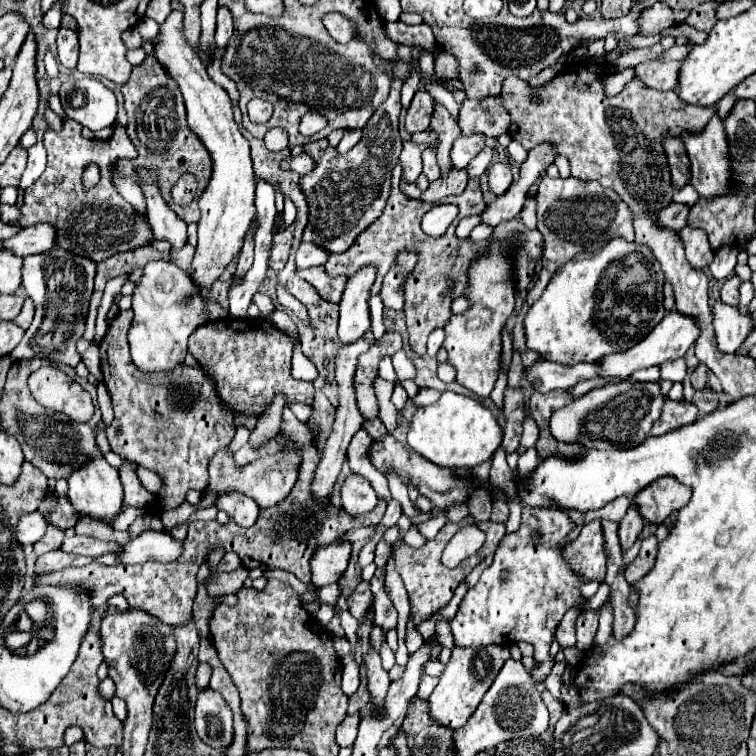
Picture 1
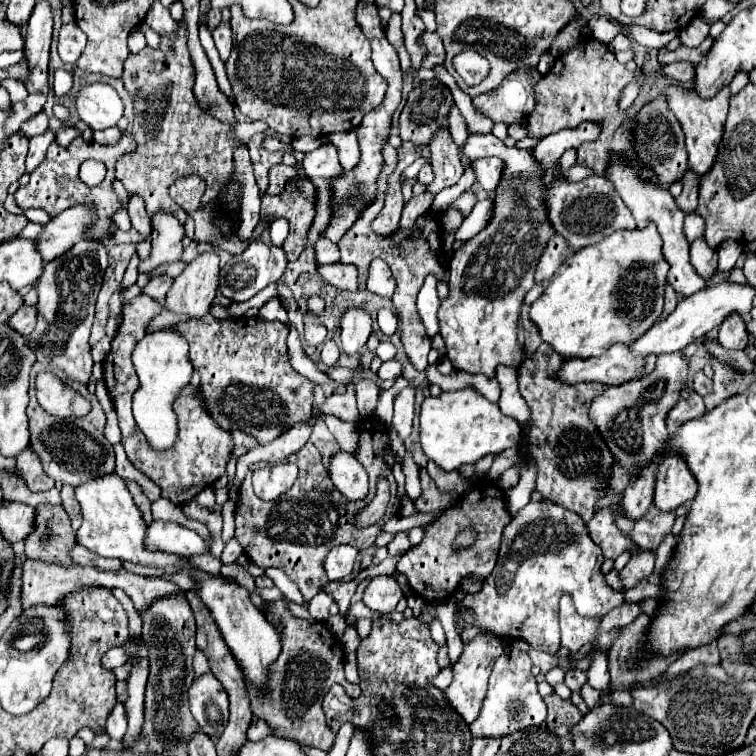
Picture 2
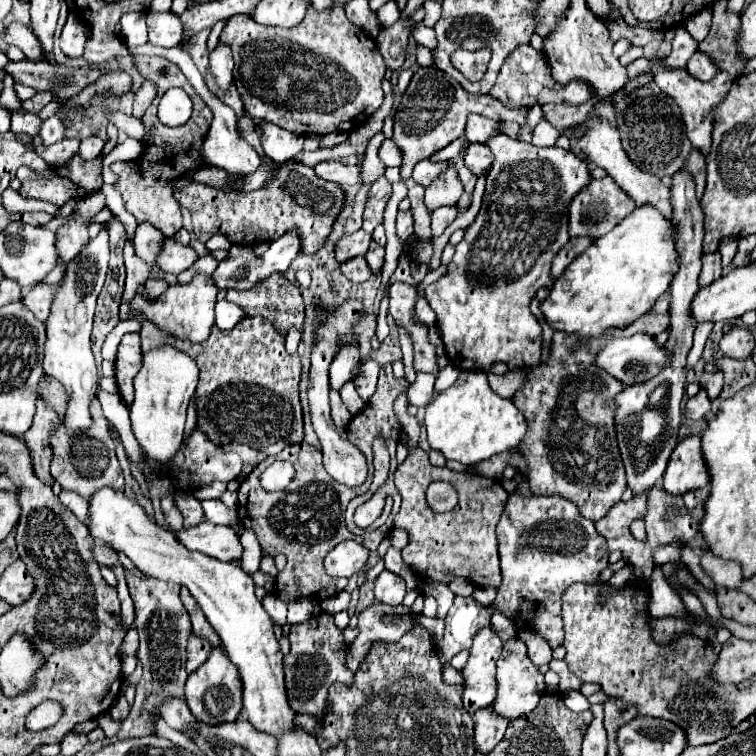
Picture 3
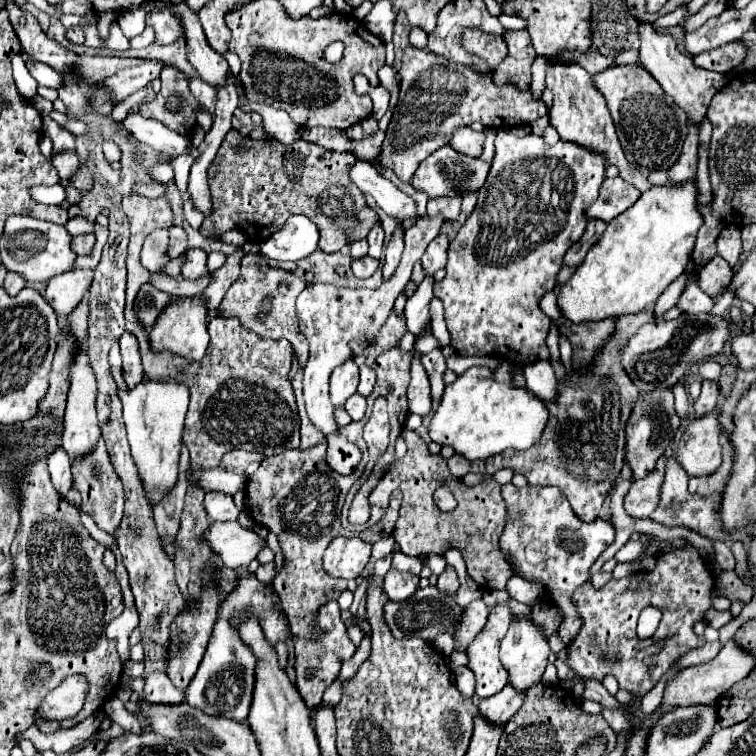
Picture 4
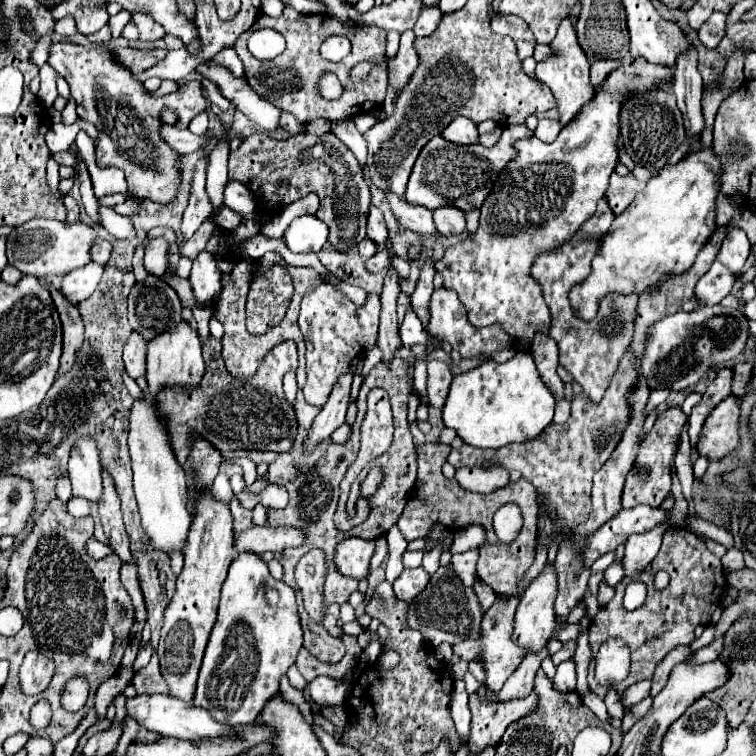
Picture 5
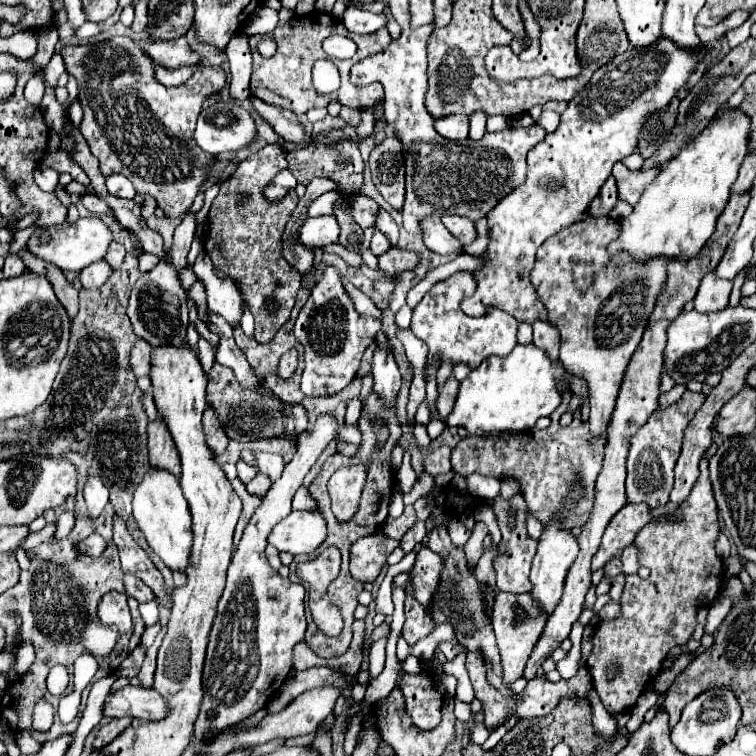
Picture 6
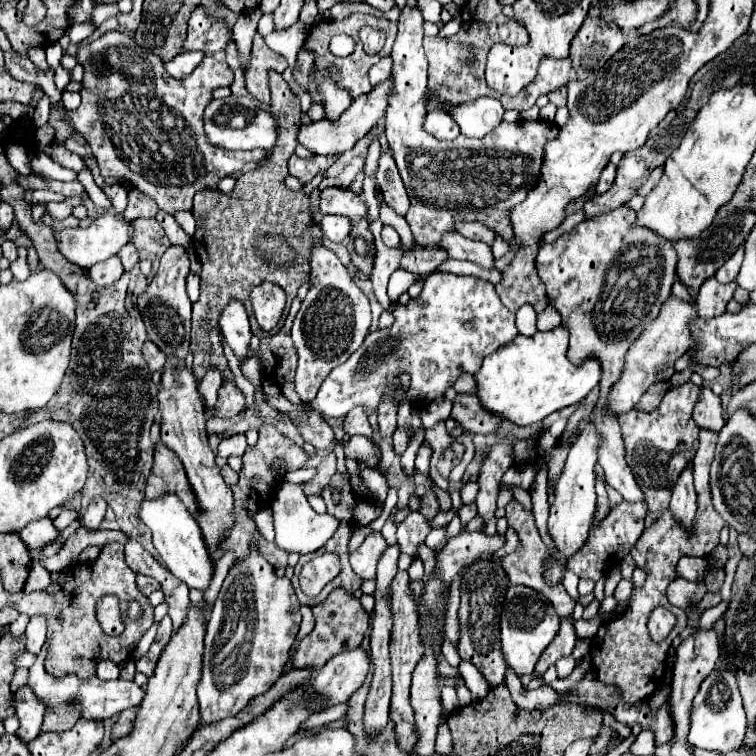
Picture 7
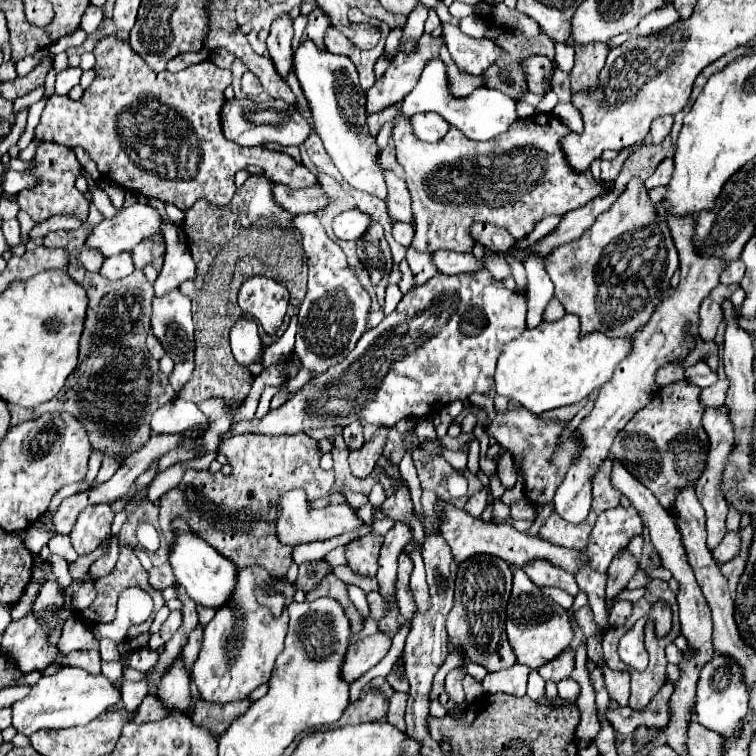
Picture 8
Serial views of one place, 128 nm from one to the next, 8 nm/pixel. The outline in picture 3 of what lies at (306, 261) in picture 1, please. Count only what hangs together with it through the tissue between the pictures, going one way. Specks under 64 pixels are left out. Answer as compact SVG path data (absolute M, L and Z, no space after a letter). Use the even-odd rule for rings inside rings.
M360 230L354 236L342 236L336 242L334 254L336 254L338 262L346 262L346 260L350 260L354 256L364 256L368 252L368 246L370 246L370 234Z

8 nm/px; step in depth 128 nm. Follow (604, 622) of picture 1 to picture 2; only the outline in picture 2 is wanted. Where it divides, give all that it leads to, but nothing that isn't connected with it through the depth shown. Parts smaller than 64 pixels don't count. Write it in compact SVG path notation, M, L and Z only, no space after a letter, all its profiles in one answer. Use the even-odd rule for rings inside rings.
M592 652L590 654L590 668L588 668L588 684L592 688L600 688L600 690L606 690L608 682L610 682L610 674L608 674L608 656L606 652Z

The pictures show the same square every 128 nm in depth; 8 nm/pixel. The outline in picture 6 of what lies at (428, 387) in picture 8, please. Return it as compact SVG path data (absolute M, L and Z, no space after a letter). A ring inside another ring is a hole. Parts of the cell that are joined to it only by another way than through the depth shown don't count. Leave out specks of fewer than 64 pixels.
M456 272L448 280L432 286L432 290L426 292L426 296L414 308L410 330L414 332L416 338L424 340L430 346L428 362L434 358L436 352L440 352L442 360L452 360L452 364L464 362L470 368L478 368L482 364L482 360L486 360L488 356L510 354L512 348L516 346L518 322L512 316L508 316L506 312L490 308L486 316L472 318L460 310L462 298L470 296L472 292L474 292L472 274L470 272Z

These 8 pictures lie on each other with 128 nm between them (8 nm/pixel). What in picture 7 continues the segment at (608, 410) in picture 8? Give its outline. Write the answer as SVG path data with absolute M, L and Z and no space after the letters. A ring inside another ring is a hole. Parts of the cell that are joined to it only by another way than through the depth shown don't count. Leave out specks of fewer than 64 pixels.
M670 296L664 302L658 318L646 326L642 336L628 350L622 378L618 380L618 384L612 386L610 408L616 414L624 414L632 410L636 406L636 400L640 400L640 396L648 390L650 384L660 382L660 380L670 380L670 376L674 374L674 362L680 356L684 356L688 348L692 346L692 336L688 332L688 320L692 320L692 316L696 316L696 308L692 304L676 296ZM592 424L586 426L584 432L580 432L578 440L568 452L564 472L556 484L554 490L554 502L550 506L550 518L548 518L548 534L556 546L556 554L550 554L544 560L544 582L548 586L556 586L564 580L566 564L568 560L584 546L590 526L592 526L592 514L596 508L596 492L594 492L594 466L596 466L596 446L600 442L600 436L592 432Z

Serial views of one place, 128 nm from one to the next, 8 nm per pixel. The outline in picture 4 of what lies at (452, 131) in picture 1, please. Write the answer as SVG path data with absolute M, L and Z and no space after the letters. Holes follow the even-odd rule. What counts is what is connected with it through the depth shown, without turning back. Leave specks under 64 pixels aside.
M460 194L454 196L442 196L442 198L430 198L428 200L428 214L436 216L442 214L446 220L454 220L460 214Z

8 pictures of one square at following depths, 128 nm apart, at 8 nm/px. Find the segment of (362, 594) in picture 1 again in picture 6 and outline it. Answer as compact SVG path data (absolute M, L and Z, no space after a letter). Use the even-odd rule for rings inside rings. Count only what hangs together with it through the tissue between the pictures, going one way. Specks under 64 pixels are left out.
M427 546L420 548L416 555L416 562L410 568L410 584L412 584L412 596L428 608L428 600L432 600L432 592L436 592L436 584L440 580L442 572L442 560L440 556Z

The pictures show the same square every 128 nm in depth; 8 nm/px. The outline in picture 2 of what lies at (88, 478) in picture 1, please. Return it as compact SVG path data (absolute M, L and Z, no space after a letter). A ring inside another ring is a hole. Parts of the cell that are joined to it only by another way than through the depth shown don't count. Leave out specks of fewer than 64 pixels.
M104 474L76 486L76 500L82 510L82 526L76 532L76 542L90 552L96 552L104 558L118 558L150 566L174 566L180 562L178 556L168 556L166 552L148 552L144 548L144 532L148 526L142 520L142 514L132 502L132 494L120 476Z

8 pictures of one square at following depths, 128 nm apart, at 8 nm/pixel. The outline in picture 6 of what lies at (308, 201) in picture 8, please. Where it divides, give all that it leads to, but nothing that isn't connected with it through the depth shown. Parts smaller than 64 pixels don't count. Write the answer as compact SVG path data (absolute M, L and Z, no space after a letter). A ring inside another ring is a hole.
M330 190L330 192L322 194L322 196L319 196L310 205L308 215L310 217L333 215L334 200L338 200L338 196L336 196L336 192L334 192L334 190ZM364 194L352 196L352 200L354 200L352 216L360 224L360 228L366 230L370 226L376 226L376 216L380 212L380 206L374 200L370 200L368 196L364 196Z

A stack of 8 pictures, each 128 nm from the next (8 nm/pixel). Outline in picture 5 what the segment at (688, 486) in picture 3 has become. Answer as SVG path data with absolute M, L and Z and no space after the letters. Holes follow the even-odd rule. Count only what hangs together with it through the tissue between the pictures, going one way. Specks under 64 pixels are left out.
M734 396L722 400L706 418L700 430L696 450L700 456L706 456L710 462L722 460L738 444L738 418L740 418L738 402L740 400Z

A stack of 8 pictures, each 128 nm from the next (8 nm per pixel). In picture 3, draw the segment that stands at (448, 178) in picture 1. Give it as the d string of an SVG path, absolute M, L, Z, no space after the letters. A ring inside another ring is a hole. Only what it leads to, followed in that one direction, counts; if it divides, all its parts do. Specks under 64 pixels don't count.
M406 210L406 212L398 212L398 224L396 224L396 230L398 230L398 236L410 236L414 232L414 218L412 218L412 212Z

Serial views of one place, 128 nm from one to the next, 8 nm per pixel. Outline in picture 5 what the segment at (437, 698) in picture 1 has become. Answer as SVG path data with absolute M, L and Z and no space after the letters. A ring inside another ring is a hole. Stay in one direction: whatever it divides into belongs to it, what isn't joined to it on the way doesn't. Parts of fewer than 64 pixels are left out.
M498 596L496 602L492 604L492 608L482 618L480 636L476 640L464 640L464 642L452 646L454 654L458 654L466 662L482 660L484 670L486 670L486 688L490 692L498 692L504 686L504 682L508 680L508 676L518 668L520 660L524 658L524 656L520 656L520 648L516 648L516 644L512 644L512 638L510 638L512 636L512 620L514 620L518 602L520 600L516 596Z

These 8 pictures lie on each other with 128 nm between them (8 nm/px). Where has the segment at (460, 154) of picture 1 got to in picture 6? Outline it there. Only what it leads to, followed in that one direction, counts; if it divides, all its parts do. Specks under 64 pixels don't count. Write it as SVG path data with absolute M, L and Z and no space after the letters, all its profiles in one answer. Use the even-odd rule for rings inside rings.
M664 38L660 40L660 44L656 44L656 48L630 48L594 72L588 86L582 92L578 92L574 100L568 102L568 108L562 114L560 128L554 134L548 134L544 142L536 144L536 148L528 152L528 172L524 184L516 186L492 208L492 212L486 214L490 244L482 254L484 266L472 272L476 280L476 292L464 298L460 304L460 308L468 312L468 316L484 316L486 308L492 306L512 314L518 322L532 324L536 320L546 320L544 304L540 304L536 290L530 284L530 270L538 246L548 236L554 236L556 232L584 218L588 204L598 196L600 188L610 178L612 166L636 150L640 124L644 124L648 116L654 116L660 108L670 104L670 100L676 96L676 88L688 82L690 74L694 72L700 60L700 52L684 52L676 48L668 38Z

